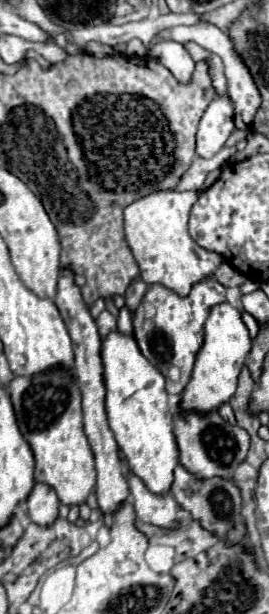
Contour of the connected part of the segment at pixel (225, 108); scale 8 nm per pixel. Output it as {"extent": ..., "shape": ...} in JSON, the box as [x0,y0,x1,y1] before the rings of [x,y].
{"extent":[197,95,233,157],"shape":[[[217,95],[207,111],[201,117],[199,129],[197,129],[197,155],[201,157],[213,157],[227,141],[233,125],[233,101],[229,101],[227,95]]]}

